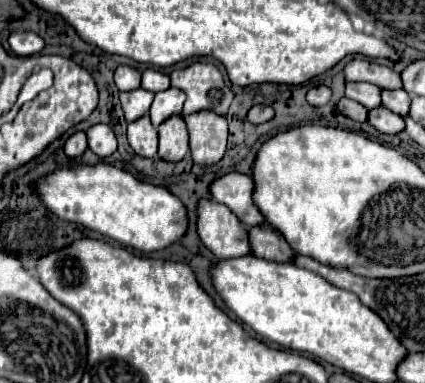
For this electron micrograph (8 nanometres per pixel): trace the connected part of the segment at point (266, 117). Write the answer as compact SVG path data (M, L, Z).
M254 105L250 111L248 111L248 121L258 125L258 123L264 123L264 121L270 121L274 117L274 109L268 107L268 105Z

